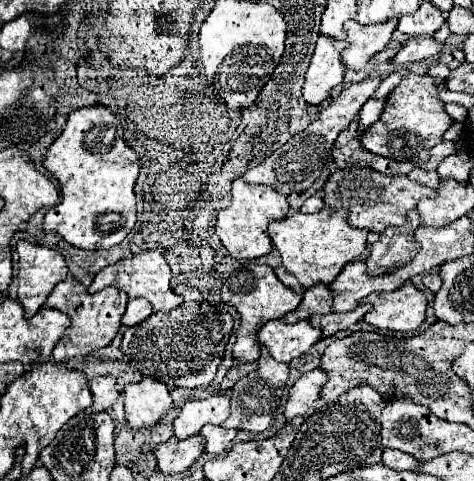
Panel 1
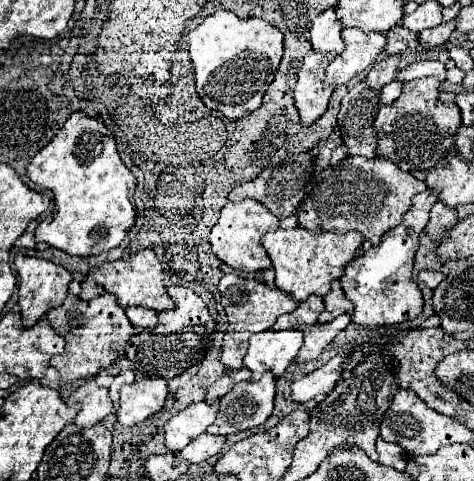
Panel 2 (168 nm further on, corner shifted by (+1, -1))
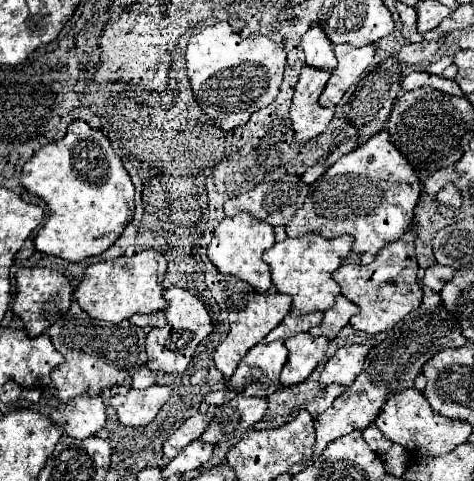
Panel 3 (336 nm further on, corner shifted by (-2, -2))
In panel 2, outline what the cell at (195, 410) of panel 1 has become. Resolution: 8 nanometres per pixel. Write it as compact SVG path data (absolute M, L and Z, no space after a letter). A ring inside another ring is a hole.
M195 402L183 408L165 424L165 444L169 450L179 452L183 450L189 440L203 434L217 418L219 402Z

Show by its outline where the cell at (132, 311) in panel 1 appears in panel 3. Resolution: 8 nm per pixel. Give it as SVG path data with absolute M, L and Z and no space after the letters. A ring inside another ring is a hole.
M164 311L150 313L150 315L134 315L134 317L130 317L130 323L138 325L138 327L164 327L166 317L164 317Z

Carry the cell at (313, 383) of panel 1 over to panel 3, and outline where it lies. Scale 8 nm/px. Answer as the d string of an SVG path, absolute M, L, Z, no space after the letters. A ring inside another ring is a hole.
M344 345L334 357L330 357L320 375L320 387L328 387L332 383L352 385L362 371L370 347L366 345Z

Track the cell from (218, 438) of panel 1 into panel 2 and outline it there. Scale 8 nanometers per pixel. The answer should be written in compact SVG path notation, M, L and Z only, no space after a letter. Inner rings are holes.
M203 432L195 440L191 440L181 452L177 452L177 456L191 464L199 464L211 456L219 456L223 444L225 444L225 436L213 436Z

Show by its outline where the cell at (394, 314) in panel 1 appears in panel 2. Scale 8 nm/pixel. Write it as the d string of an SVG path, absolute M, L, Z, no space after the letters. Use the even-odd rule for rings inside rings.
M425 190L425 192L417 194L413 198L411 210L403 216L403 222L395 230L389 230L381 238L379 246L369 248L363 256L359 256L359 258L355 258L355 260L351 260L347 264L345 274L341 276L339 282L341 282L341 288L345 290L347 300L355 304L353 312L351 312L351 320L355 324L361 324L361 326L391 326L391 324L401 324L401 322L413 320L413 318L417 318L421 314L421 310L423 310L423 298L421 298L421 290L417 288L417 284L411 278L411 272L413 272L415 252L419 248L419 234L425 228L425 224L429 220L429 210L431 210L431 206L435 202L437 202L437 190Z

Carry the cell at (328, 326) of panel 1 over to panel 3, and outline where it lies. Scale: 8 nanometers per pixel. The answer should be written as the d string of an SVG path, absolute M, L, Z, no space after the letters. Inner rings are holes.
M300 333L286 341L288 347L288 361L280 375L280 387L292 387L302 383L316 365L324 359L328 349L326 337L312 337L310 333Z

